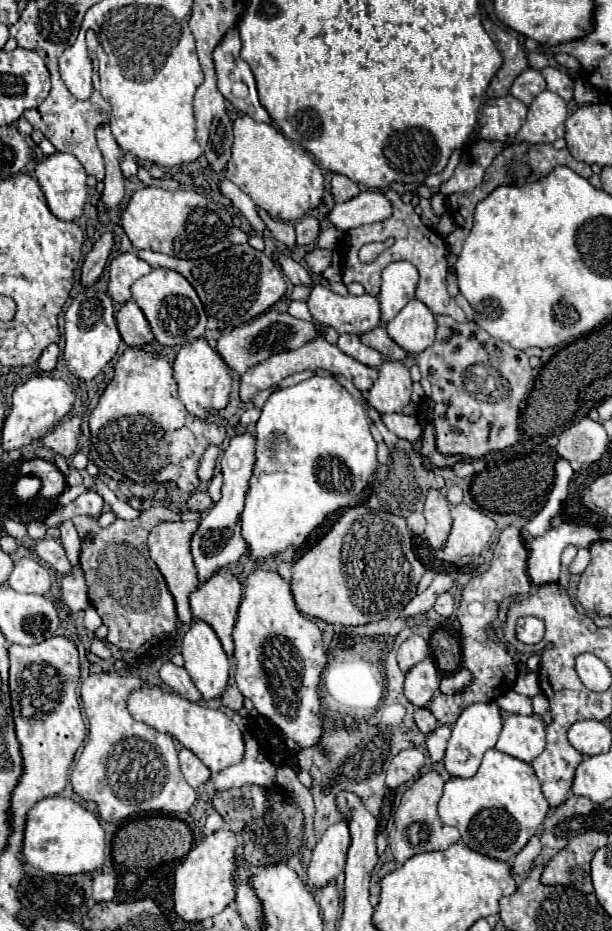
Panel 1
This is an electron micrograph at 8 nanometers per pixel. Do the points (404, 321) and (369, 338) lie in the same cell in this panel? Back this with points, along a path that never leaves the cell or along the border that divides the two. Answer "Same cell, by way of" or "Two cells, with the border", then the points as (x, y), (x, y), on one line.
Two cells, with the border (384, 325), (387, 329), (388, 335), (390, 335), (390, 337), (398, 345), (400, 345), (402, 349), (405, 349), (411, 356)

